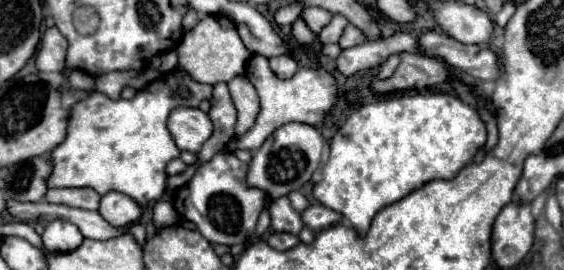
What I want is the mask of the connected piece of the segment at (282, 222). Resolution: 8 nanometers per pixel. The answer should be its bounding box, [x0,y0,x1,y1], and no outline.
[270,196,304,234]

